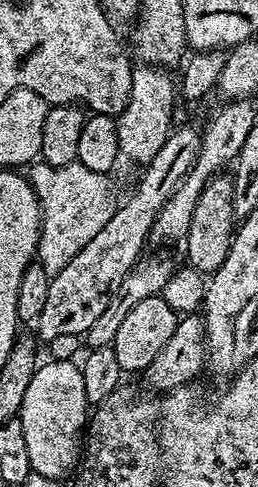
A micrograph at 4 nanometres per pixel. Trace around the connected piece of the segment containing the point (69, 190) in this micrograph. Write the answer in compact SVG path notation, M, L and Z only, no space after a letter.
M38 160L27 169L29 185L35 191L41 208L41 234L37 244L36 260L49 278L59 275L111 219L115 208L113 185L110 178L99 171L90 171L83 163L72 161L63 167L48 165Z

